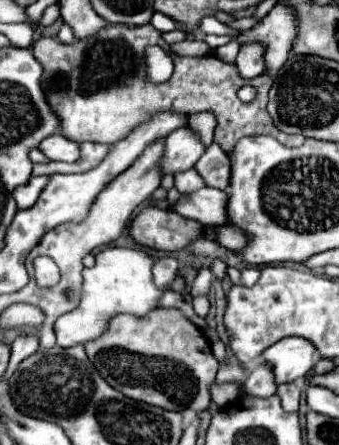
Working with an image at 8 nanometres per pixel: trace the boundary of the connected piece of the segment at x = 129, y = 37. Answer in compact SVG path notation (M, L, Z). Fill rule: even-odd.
M107 24L101 28L97 34L77 40L73 44L61 44L55 38L39 38L33 46L33 56L41 62L43 66L43 78L41 86L45 90L45 96L49 98L49 104L53 106L55 114L61 118L61 134L65 134L69 140L75 142L101 142L101 144L115 144L123 138L127 138L139 124L147 122L155 112L181 112L185 116L197 114L197 112L211 112L217 118L217 128L215 128L215 142L223 148L227 156L233 154L235 144L243 136L259 136L259 134L269 134L277 138L283 146L287 148L297 148L305 142L305 136L291 136L273 126L273 120L269 118L267 112L267 94L273 86L273 74L261 74L257 78L245 80L239 76L239 70L235 64L227 64L219 60L217 56L203 56L203 58L189 58L189 56L179 56L173 54L169 44L163 40L161 32L155 30L151 24L143 26L127 26L127 24ZM147 46L161 46L169 56L173 58L175 72L167 82L153 84L145 80L145 48ZM245 84L251 84L257 88L259 96L251 104L243 104L237 98L237 90Z

